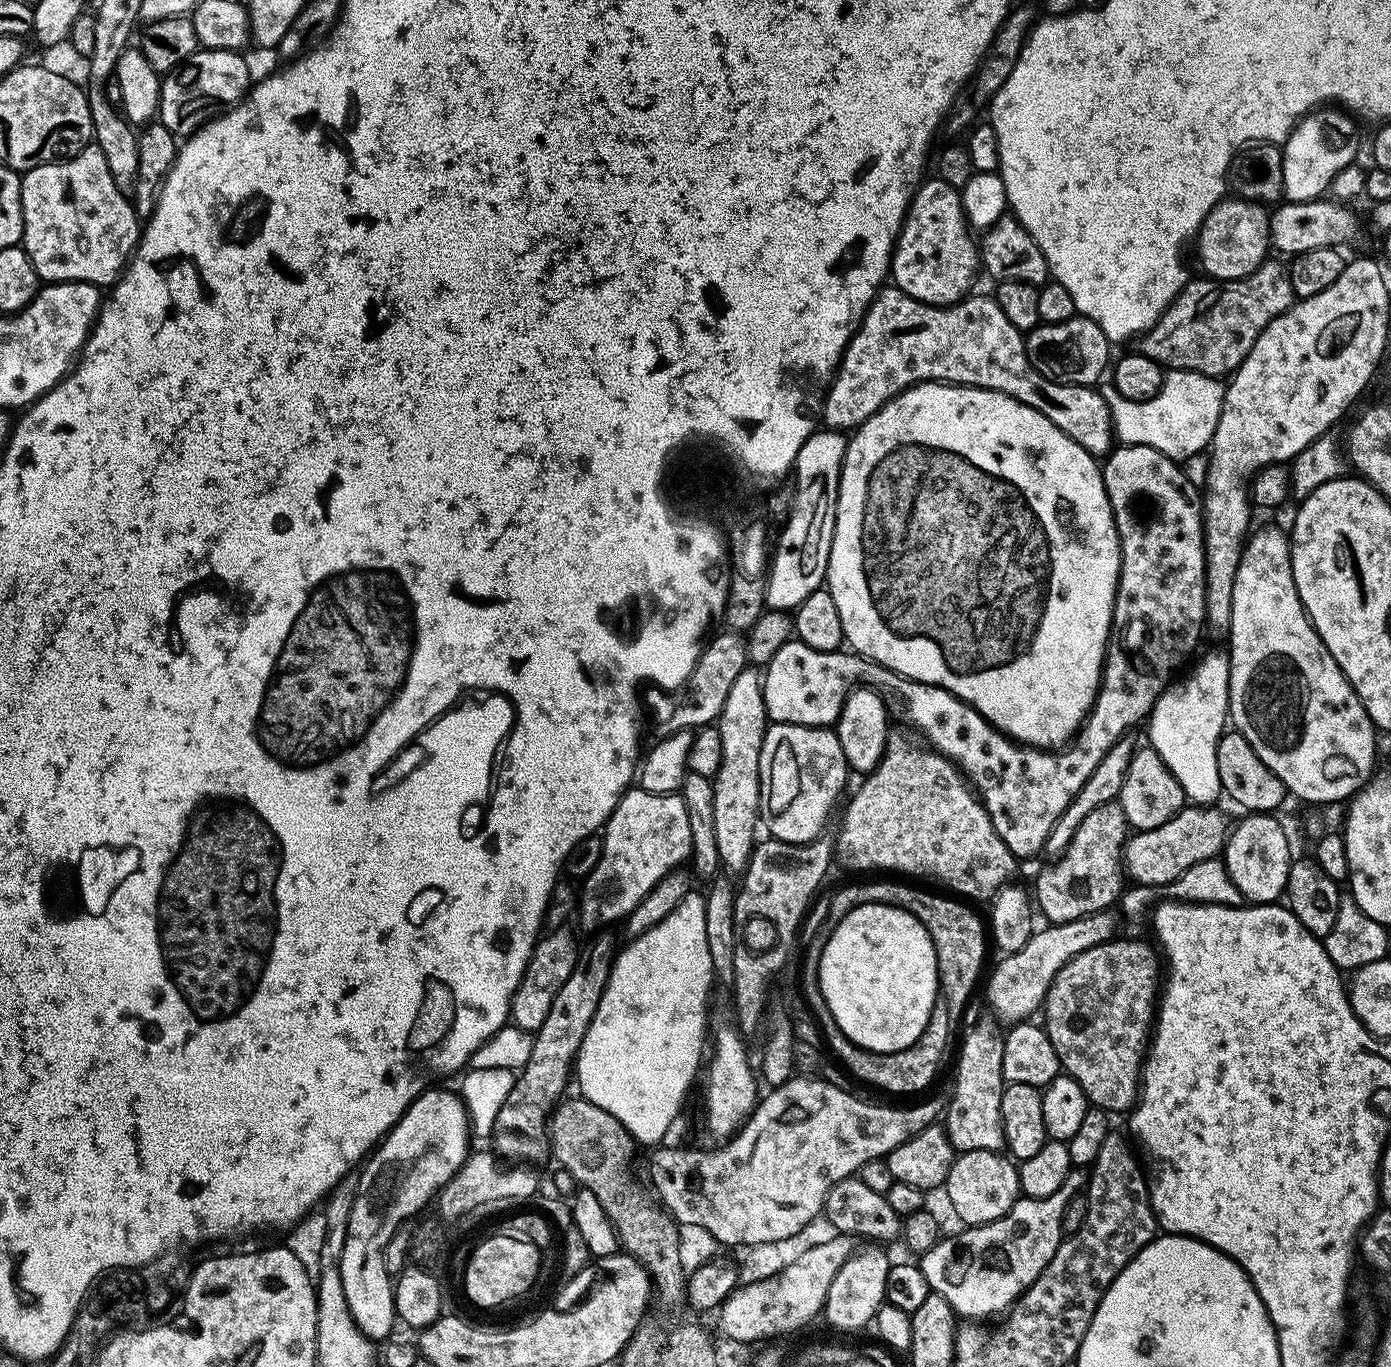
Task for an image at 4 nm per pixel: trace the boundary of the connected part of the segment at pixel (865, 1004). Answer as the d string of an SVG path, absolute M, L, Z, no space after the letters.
M863 904L858 906L854 910L850 910L846 914L846 918L842 918L842 922L838 922L838 926L827 933L824 949L820 955L818 982L822 990L822 998L836 1023L836 1029L847 1040L854 1042L860 1048L865 1048L867 1052L897 1052L902 1050L913 1044L922 1034L922 1030L926 1030L928 1019L932 1017L932 1011L938 997L940 975L936 965L935 946L934 942L931 941L931 934L914 913L907 912L904 908L897 908L894 904Z

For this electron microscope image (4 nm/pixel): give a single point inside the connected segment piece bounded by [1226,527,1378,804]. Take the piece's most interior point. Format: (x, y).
(1291, 701)

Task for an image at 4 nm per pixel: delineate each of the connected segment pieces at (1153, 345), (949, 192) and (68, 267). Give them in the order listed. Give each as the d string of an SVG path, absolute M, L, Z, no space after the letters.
M1275 258L1265 260L1258 266L1258 270L1241 280L1199 279L1189 279L1184 289L1172 300L1172 305L1158 318L1156 325L1139 337L1138 351L1146 358L1157 360L1168 370L1186 370L1213 378L1224 378L1236 371L1246 354L1250 354L1250 346L1254 346L1258 334L1262 334L1262 330L1266 330L1274 318L1292 307L1297 297L1294 286L1290 286L1288 264L1279 264Z
M938 178L925 179L912 195L912 200L908 203L908 213L904 215L904 223L900 225L900 236L892 250L891 283L910 294L910 298L918 298L918 302L941 306L957 304L973 291L972 283L976 280L976 271L979 273L982 268L978 244L975 239L972 241L972 235L973 229L964 216L960 189Z
M92 146L77 152L71 158L31 168L23 173L20 197L24 215L22 247L28 253L30 262L41 281L83 282L97 286L111 286L120 279L140 242L142 222L132 208L132 200L117 190L106 158L101 155L99 148Z

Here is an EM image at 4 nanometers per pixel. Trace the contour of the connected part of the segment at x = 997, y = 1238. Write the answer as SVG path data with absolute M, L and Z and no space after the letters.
M1073 1170L1068 1173L1063 1186L1054 1190L1054 1194L1046 1198L1024 1196L1014 1202L1014 1206L1006 1215L994 1222L965 1227L960 1230L964 1232L958 1233L957 1236L945 1235L936 1243L934 1250L930 1250L918 1260L922 1274L926 1274L929 1289L946 1298L957 1317L967 1318L972 1322L983 1321L983 1316L992 1316L995 1312L1007 1313L1015 1300L1035 1282L1038 1274L1042 1274L1050 1258L1054 1258L1062 1239L1062 1214L1070 1198L1077 1195L1085 1184L1085 1173Z

